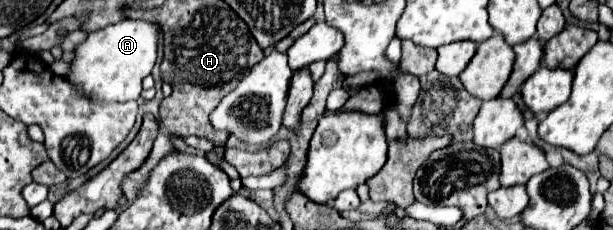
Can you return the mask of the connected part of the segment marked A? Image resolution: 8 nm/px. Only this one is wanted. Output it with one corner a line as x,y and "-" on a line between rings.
126,18
104,30
90,32
86,42
76,48
76,58
72,62
70,82
82,84
94,98
110,102
138,100
142,92
142,80
152,72
156,64
158,48
158,22

